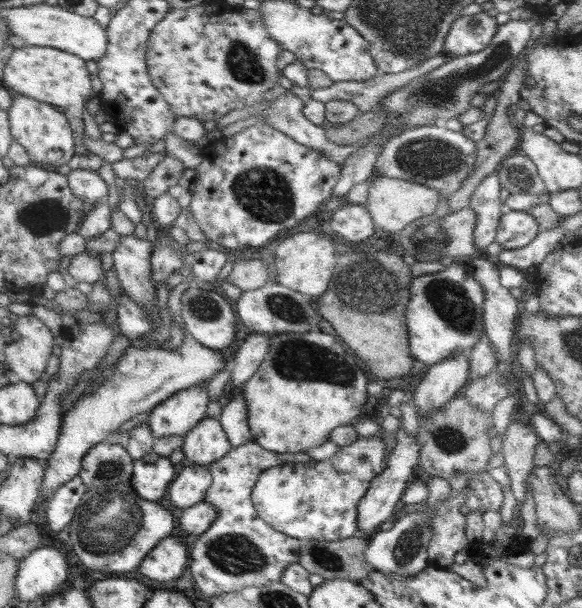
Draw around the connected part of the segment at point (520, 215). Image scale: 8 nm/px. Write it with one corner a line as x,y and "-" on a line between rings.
504,210
499,220
495,241
504,249
526,246
540,231
536,219
526,211

